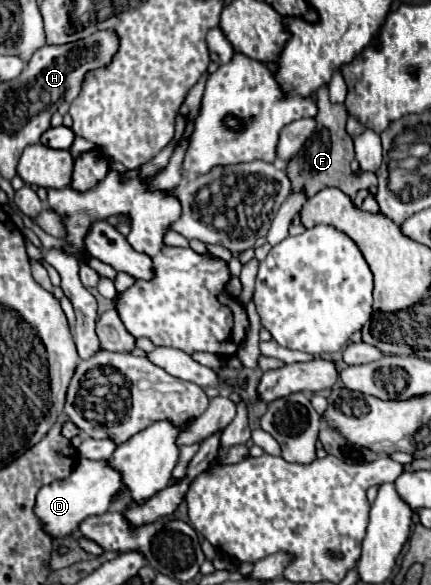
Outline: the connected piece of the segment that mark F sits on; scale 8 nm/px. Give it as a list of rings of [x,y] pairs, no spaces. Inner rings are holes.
[[[323,84],[317,90],[317,106],[319,106],[319,112],[315,116],[315,120],[317,120],[315,134],[305,142],[303,150],[287,164],[287,174],[289,174],[289,180],[293,184],[293,190],[305,188],[307,196],[313,196],[313,194],[317,194],[323,188],[335,186],[335,188],[343,190],[345,194],[349,194],[351,198],[355,198],[357,190],[359,188],[367,188],[369,182],[363,180],[363,176],[355,178],[351,174],[351,168],[349,168],[351,160],[355,158],[355,150],[353,150],[351,136],[345,132],[345,122],[349,118],[347,108],[343,104],[333,104],[329,100],[327,84]]]

